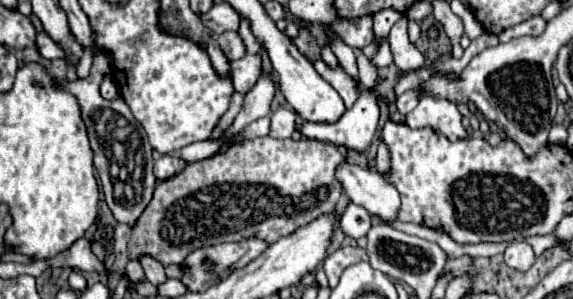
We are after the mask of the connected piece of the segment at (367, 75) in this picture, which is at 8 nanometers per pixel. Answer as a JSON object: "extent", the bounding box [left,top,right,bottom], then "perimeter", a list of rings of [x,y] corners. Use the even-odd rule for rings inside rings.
{"extent":[355,51,377,87],"perimeter":[[[355,51],[357,55],[357,67],[359,67],[359,81],[363,87],[373,87],[375,79],[377,79],[377,67],[361,53],[361,51]]]}

